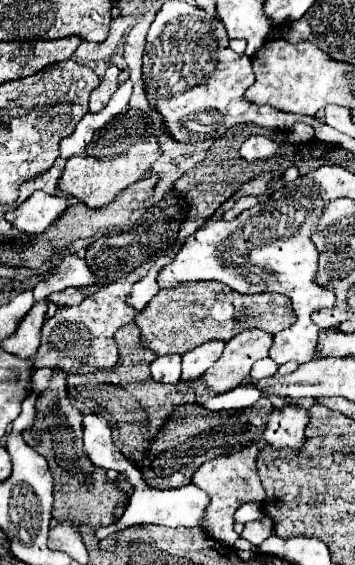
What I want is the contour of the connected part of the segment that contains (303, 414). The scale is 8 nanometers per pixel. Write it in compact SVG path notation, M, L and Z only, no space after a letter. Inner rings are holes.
M283 407L283 409L273 409L267 417L267 427L265 427L265 441L275 447L293 447L299 449L305 443L303 429L309 423L309 411L303 407Z

